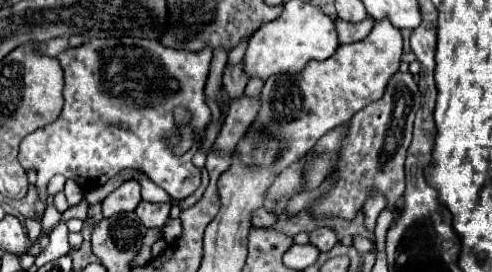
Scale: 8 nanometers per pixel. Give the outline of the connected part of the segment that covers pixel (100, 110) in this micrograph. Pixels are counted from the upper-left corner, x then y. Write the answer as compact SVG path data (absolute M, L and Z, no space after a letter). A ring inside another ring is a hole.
M133 37L89 39L87 43L79 47L59 53L57 61L65 73L63 111L55 123L27 135L19 149L19 163L27 171L37 173L35 187L37 187L39 202L35 204L36 209L44 209L47 205L47 181L53 175L65 175L67 179L73 179L75 183L79 183L79 179L95 181L97 185L97 181L111 179L123 169L137 169L145 173L153 183L163 187L175 201L189 197L201 183L201 171L191 163L191 157L195 155L199 147L199 141L189 153L185 153L183 157L175 157L171 145L165 141L165 135L171 135L171 139L177 141L173 109L181 105L193 113L191 127L195 129L195 133L199 137L205 135L205 127L211 119L211 111L205 105L203 87L209 73L211 53L213 53L211 45L203 47L197 53L191 53L191 51L177 51L171 47L163 47L151 39L133 39ZM121 123L125 123L129 129L127 131L121 129L119 127Z

